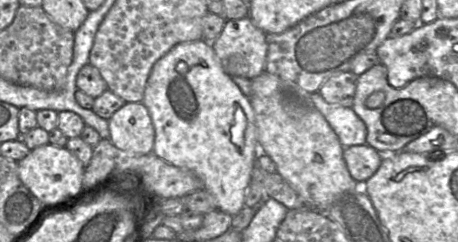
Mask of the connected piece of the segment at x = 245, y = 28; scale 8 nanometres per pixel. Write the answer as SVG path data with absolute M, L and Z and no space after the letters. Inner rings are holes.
M249 16L227 20L221 34L211 44L224 71L231 77L241 76L253 79L266 69L267 34L258 28Z

